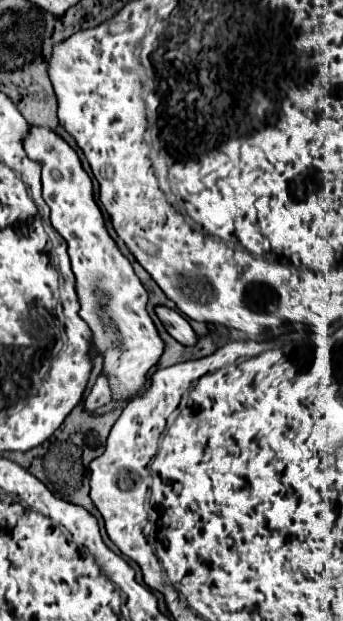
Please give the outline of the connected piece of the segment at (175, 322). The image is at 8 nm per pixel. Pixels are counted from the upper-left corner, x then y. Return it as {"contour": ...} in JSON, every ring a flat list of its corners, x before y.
{"contour":[[157,306,155,312,157,312,159,320,163,322,165,330,167,330,177,342,181,342,181,344,185,344,185,346,191,346,191,344,197,342,195,332,191,330,189,322,183,320,181,314,177,314,175,310,171,310,171,308,167,308,167,306]]}

